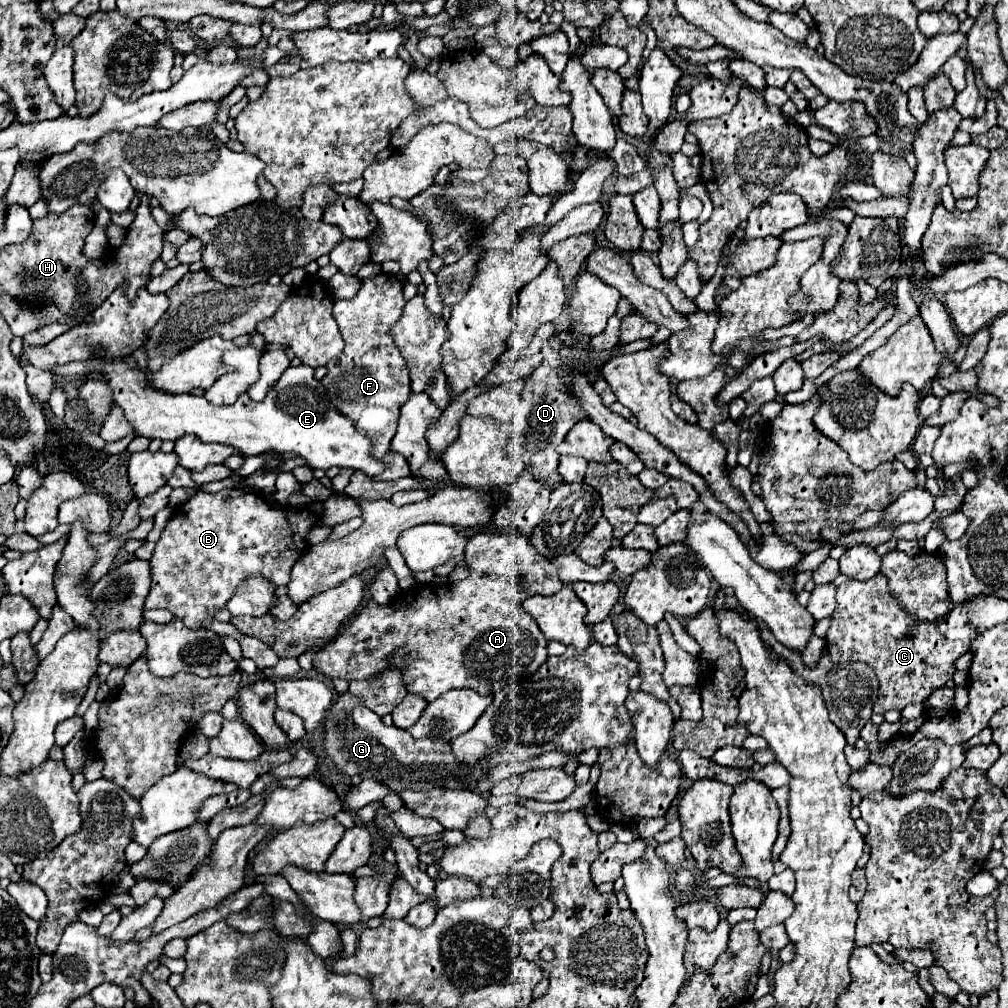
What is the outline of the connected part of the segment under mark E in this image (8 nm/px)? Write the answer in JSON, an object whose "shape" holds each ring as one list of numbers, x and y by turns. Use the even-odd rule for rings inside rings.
{"shape":[[101,358,105,362,105,370,103,376,107,380,107,384,113,390,113,400,123,408,125,418,131,422,131,426,137,430,137,434,145,436,145,438,161,438,161,440,179,440,185,434,193,434,197,438,201,438,203,442,221,442,221,444,229,444,233,448,237,448,241,454,249,456,249,454,265,454,269,450,275,450,277,454,287,454,293,452,299,458,303,458,307,462,307,466,311,468,321,468,321,470,329,470,333,466,349,466,355,470,365,472,367,476,377,476,377,472,383,472,387,468,387,464,381,458,371,456,371,438,359,434,353,426,353,422,343,416,337,408,331,406,327,390,323,388,323,384,315,378,315,370,311,366,289,366,283,376,277,380,275,388,271,388,271,392,267,392,265,400,255,402,251,400,247,394,241,394,237,398,235,404,231,406,215,406,211,404,205,396,193,396,193,394,167,394,161,390,155,390,145,372,141,372,135,362,129,358,125,362,125,358,115,358,115,360,107,360]]}

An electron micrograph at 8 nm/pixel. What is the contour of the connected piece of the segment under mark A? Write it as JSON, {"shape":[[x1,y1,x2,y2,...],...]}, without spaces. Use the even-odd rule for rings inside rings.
{"shape":[[475,534,467,542,465,562,469,566,469,576,457,584,413,584,411,588,401,590,387,606,379,606,371,600,365,610,345,624,331,644,317,652,313,666,329,678,363,680,381,672,387,666,385,656,397,646,405,646,411,652,411,658,405,662,403,680,409,692,421,694,427,702,453,688,473,688,479,694,489,696,509,682,531,676,549,654,547,640,543,632,539,632,535,620,523,612,523,602,533,594,555,594,561,588,557,568,535,552,527,534]]}

